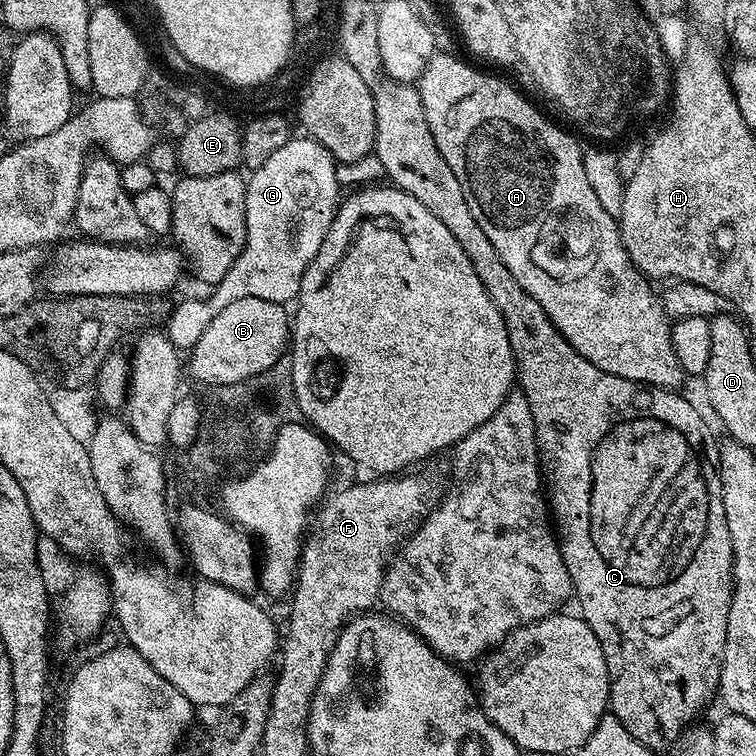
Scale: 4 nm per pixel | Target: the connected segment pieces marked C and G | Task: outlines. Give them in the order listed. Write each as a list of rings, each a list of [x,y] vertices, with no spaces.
[[[412,90],[408,96],[408,116],[384,116],[384,114],[376,117],[376,147],[374,155],[382,162],[384,167],[384,175],[395,187],[403,190],[406,194],[410,194],[414,198],[418,198],[418,202],[422,202],[422,206],[426,206],[426,210],[430,210],[430,214],[434,214],[438,218],[438,222],[442,222],[442,226],[446,226],[446,230],[450,230],[450,234],[454,234],[454,239],[458,241],[458,246],[462,246],[462,250],[466,250],[466,258],[470,258],[470,262],[474,266],[474,274],[478,274],[478,278],[482,282],[482,286],[486,286],[486,294],[490,294],[490,302],[494,302],[494,306],[498,306],[498,314],[502,314],[502,318],[506,322],[506,330],[510,338],[510,350],[513,358],[516,359],[516,374],[518,377],[519,387],[522,389],[525,398],[530,402],[530,414],[534,418],[534,426],[536,427],[536,449],[540,452],[540,467],[542,469],[542,480],[546,485],[546,496],[550,501],[550,516],[558,525],[558,543],[560,545],[560,553],[566,562],[566,570],[572,579],[572,591],[574,593],[574,600],[580,603],[578,608],[579,615],[583,616],[585,622],[590,626],[590,630],[594,630],[594,634],[600,639],[602,646],[602,654],[606,654],[606,666],[608,667],[608,675],[610,677],[610,694],[608,695],[608,703],[610,705],[611,715],[618,718],[618,722],[622,722],[622,726],[626,726],[626,730],[630,730],[630,734],[634,734],[634,738],[638,738],[638,742],[642,742],[647,748],[659,750],[660,747],[671,745],[680,737],[681,732],[689,727],[697,719],[696,716],[708,703],[718,696],[718,689],[720,686],[720,675],[724,669],[724,651],[726,650],[726,626],[728,625],[728,615],[730,614],[730,602],[732,601],[732,539],[730,538],[730,530],[726,526],[726,510],[722,502],[722,482],[720,481],[720,448],[716,440],[712,437],[712,432],[708,429],[708,424],[704,421],[704,416],[687,400],[684,396],[679,396],[681,393],[676,390],[669,390],[667,388],[654,388],[646,384],[636,384],[632,380],[626,378],[618,378],[614,374],[606,374],[602,370],[598,370],[598,366],[594,366],[594,362],[586,362],[586,358],[582,358],[582,354],[578,354],[578,350],[574,350],[574,346],[570,346],[570,342],[566,342],[566,338],[562,338],[562,334],[554,326],[554,322],[550,322],[550,318],[546,314],[546,310],[542,310],[542,306],[538,306],[538,302],[534,302],[534,298],[530,298],[530,294],[526,294],[526,290],[522,290],[522,286],[518,286],[518,282],[514,282],[514,274],[510,274],[510,270],[506,270],[506,266],[502,266],[502,258],[498,258],[498,250],[494,250],[494,246],[490,246],[490,238],[486,238],[486,234],[482,234],[482,226],[478,226],[478,222],[474,222],[474,214],[470,214],[470,206],[466,206],[466,192],[462,190],[462,186],[458,182],[458,178],[454,178],[454,170],[450,170],[450,166],[446,166],[446,158],[442,158],[442,154],[438,154],[438,146],[434,146],[434,134],[430,134],[430,126],[426,122],[426,110],[422,106],[422,98],[419,91]]]
[[[294,136],[285,146],[270,154],[262,166],[253,169],[246,183],[245,220],[247,222],[246,245],[237,256],[224,278],[204,298],[184,300],[171,309],[166,322],[166,334],[177,351],[188,352],[205,333],[206,327],[238,298],[262,298],[275,304],[288,304],[299,297],[302,278],[314,255],[318,254],[326,234],[333,224],[340,201],[340,185],[337,180],[337,163],[321,143],[309,136]]]

